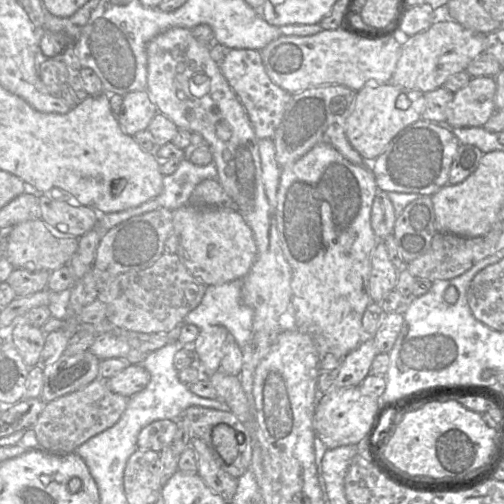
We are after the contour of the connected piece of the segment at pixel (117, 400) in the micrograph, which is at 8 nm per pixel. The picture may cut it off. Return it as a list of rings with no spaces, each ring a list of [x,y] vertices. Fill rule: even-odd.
[[[98,377],[85,387],[47,403],[34,424],[39,447],[54,454],[74,453],[90,438],[116,424],[130,397],[111,391],[107,380]]]

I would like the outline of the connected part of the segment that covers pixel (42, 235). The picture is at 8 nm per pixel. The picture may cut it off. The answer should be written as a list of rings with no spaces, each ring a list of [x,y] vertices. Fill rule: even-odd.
[[[34,219],[22,222],[12,228],[6,257],[15,269],[53,272],[68,265],[78,247],[79,238],[57,238],[42,219]]]

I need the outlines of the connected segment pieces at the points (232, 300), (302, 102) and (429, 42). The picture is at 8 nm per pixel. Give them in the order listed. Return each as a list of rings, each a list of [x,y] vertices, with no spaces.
[[[236,279],[230,282],[226,282],[219,285],[207,286],[203,299],[200,304],[190,311],[184,318],[182,324],[193,324],[199,329],[203,329],[207,326],[223,326],[225,327],[231,339],[234,339],[242,351],[243,364],[239,378],[242,384],[242,388],[247,397],[251,412],[256,418],[255,400],[253,396],[253,384],[254,384],[254,371],[252,366],[252,349],[251,338],[253,335],[252,325],[254,312],[246,306],[241,300],[241,289],[243,285],[243,279]]]
[[[321,85],[292,95],[273,138],[275,158],[280,168],[291,165],[321,142],[333,146],[349,162],[364,165],[364,159],[346,136],[346,120],[355,97],[356,92],[343,85]]]
[[[445,13],[439,14],[428,29],[408,37],[401,46],[400,57],[389,83],[423,93],[443,87],[449,77],[465,71],[468,64],[485,51],[485,36],[463,27]]]

